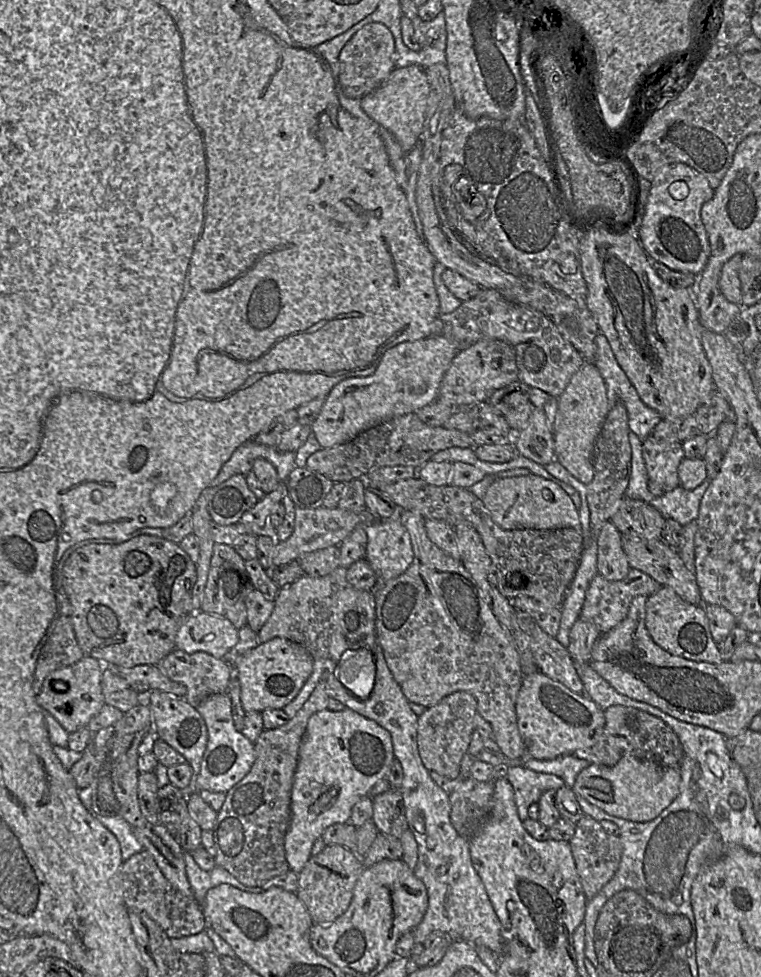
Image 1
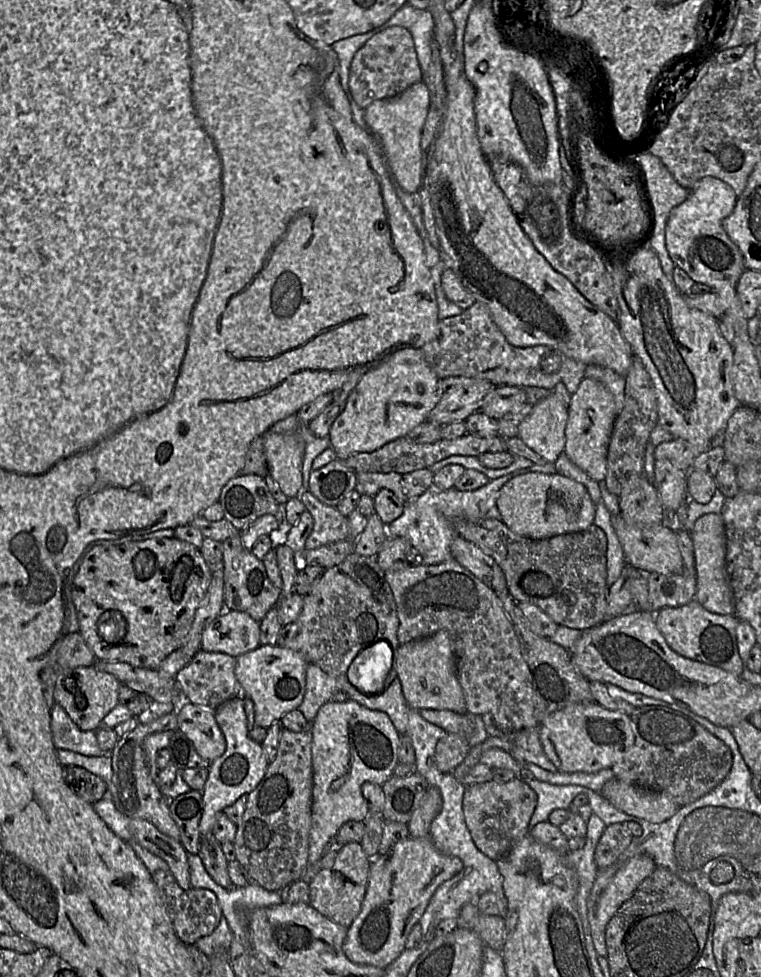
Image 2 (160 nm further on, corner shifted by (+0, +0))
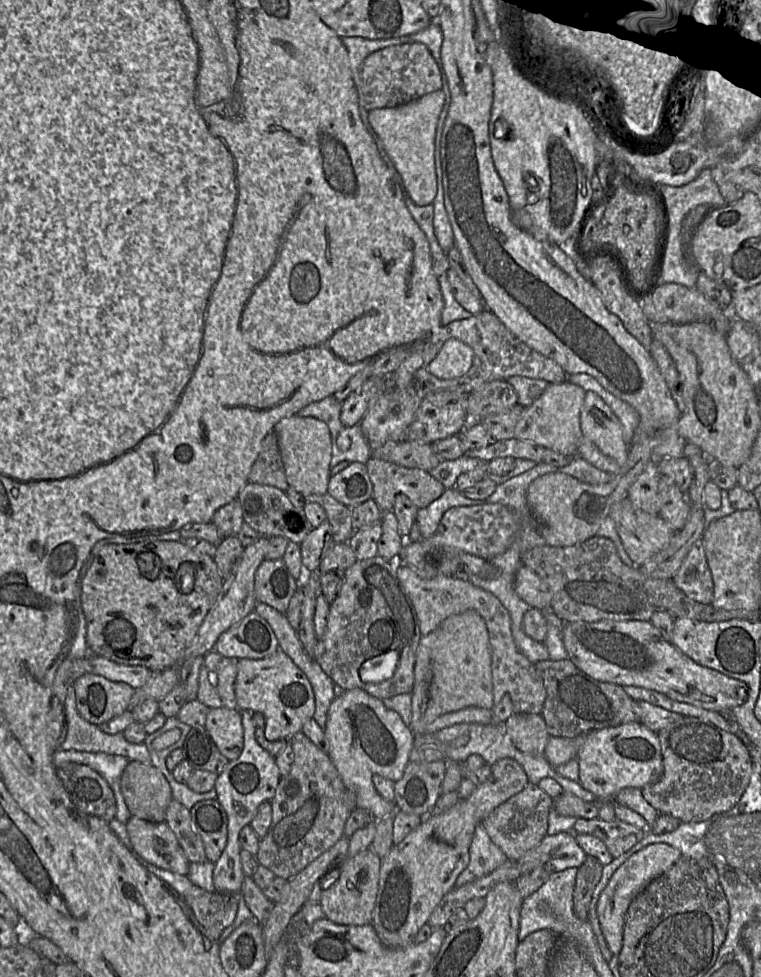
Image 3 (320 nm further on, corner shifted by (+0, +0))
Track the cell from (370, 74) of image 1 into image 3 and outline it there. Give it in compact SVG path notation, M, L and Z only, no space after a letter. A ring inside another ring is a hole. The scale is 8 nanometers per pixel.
M413 42L388 46L370 54L363 62L357 91L359 104L370 111L405 104L440 90L442 85L441 69L428 47L423 43Z

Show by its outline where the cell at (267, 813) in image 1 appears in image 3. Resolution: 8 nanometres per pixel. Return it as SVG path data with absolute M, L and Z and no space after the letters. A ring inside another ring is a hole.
M302 732L294 734L289 739L294 754L293 764L289 774L281 777L275 795L270 801L271 825L266 835L260 838L259 849L255 855L259 865L285 880L295 877L341 839L344 836L347 819L357 808L355 795L343 783L329 755Z

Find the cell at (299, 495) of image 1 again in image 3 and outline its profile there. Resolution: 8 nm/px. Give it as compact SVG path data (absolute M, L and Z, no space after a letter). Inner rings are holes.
M352 462L342 471L332 475L327 493L350 508L372 499L373 485L366 465Z

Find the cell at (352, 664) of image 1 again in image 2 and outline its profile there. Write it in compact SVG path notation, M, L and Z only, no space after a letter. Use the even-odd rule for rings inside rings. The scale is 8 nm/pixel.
M378 642L362 650L347 670L349 682L364 694L382 691L393 664L393 649L388 642Z

